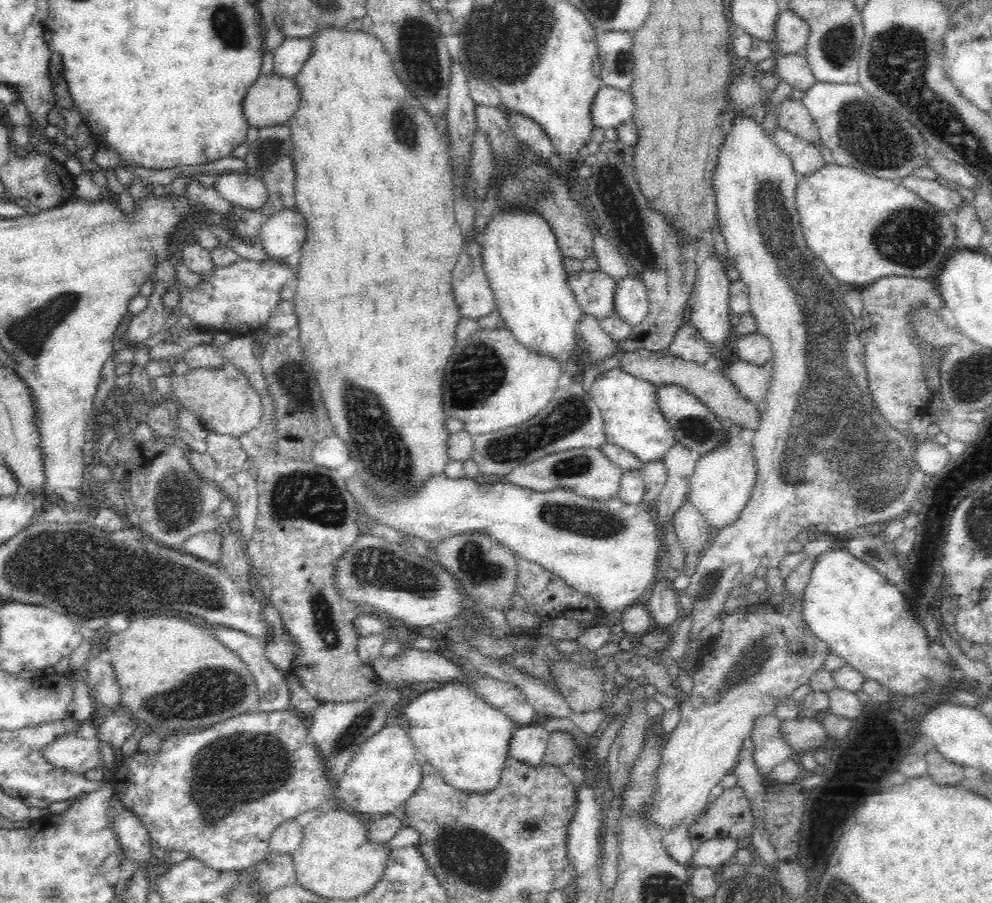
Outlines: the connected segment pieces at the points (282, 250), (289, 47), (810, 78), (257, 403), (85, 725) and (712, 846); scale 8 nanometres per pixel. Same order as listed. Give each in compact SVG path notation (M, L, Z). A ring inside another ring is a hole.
M286 207L266 216L258 241L269 258L284 261L301 250L307 230L304 213L295 207Z
M286 37L283 42L273 50L274 73L295 77L303 65L310 58L314 50L312 37Z
M786 53L776 55L773 60L776 60L776 66L770 68L770 72L783 82L803 92L814 86L816 80L806 55Z
M227 362L220 368L189 368L184 374L169 376L171 392L179 408L196 415L202 424L216 434L237 438L260 422L262 401L238 369Z
M89 719L82 721L82 728L78 734L59 737L55 742L48 744L42 750L42 754L57 768L70 770L75 774L85 774L103 765L100 746L102 743L98 740L97 727Z
M713 838L702 842L691 857L689 866L725 865L733 861L738 850L738 840L733 838Z

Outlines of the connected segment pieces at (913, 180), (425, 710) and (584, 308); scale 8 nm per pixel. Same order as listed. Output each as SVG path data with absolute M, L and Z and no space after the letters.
M910 175L900 179L906 187L916 191L920 197L926 199L928 203L932 203L936 209L944 211L947 214L960 210L962 206L966 206L966 200L960 196L954 188L946 188L936 180L926 180L926 178L918 178Z
M444 683L437 689L428 690L412 700L396 719L407 720L408 735L415 744L427 768L432 768L447 784L471 794L484 795L495 790L500 783L509 749L516 730L515 722L491 706L485 704L466 685Z
M582 270L569 276L569 284L583 314L600 320L614 311L617 281L604 272Z

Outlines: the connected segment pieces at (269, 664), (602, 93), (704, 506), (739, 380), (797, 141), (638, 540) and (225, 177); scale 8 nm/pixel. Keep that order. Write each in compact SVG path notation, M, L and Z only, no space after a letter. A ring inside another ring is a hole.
M220 625L208 626L210 632L220 639L224 646L232 649L236 655L240 655L240 658L249 666L249 669L254 675L258 696L259 696L259 710L260 711L277 711L288 710L292 706L292 691L290 691L290 685L288 685L288 679L282 673L282 669L276 666L268 655L264 653L263 641L256 640L248 634L234 630L224 628Z
M602 85L592 102L594 126L614 128L630 121L634 114L634 101L629 91Z
M735 425L726 427L730 442L704 454L696 462L695 470L690 476L687 498L694 503L712 533L738 520L754 488L757 474L751 455L751 446L740 437L740 430L742 428Z
M744 361L730 362L728 378L738 387L739 392L752 403L764 403L768 394L768 377L771 362L766 366L754 366Z
M777 127L772 136L775 145L792 159L795 173L801 178L826 166L816 144Z
M444 473L432 476L432 478L422 486L424 490L420 490L420 492L408 496L408 498L394 500L394 502L377 502L377 500L373 500L371 494L369 494L369 490L365 490L365 486L362 486L359 480L348 478L348 480L346 480L346 487L348 487L348 491L354 495L354 499L356 499L357 504L361 507L361 510L363 510L367 522L380 522L383 525L394 527L394 529L400 530L402 533L406 533L410 537L422 538L429 543L434 540L442 541L450 535L460 534L462 531L477 531L478 529L488 531L488 533L492 533L496 539L500 540L504 546L511 548L513 554L515 554L514 556L517 558L538 562L546 568L546 570L550 570L554 574L560 575L560 577L564 579L564 582L568 583L568 586L572 586L584 594L592 595L592 598L596 599L596 601L600 603L600 606L602 606L602 609L606 612L621 612L632 604L637 604L638 598L648 592L650 588L653 588L654 582L656 582L656 574L660 572L660 560L662 560L664 556L669 557L668 546L665 546L666 530L664 525L658 523L658 516L656 515L654 505L646 505L644 502L632 503L630 501L625 501L618 496L605 499L590 499L576 494L572 489L555 488L547 491L536 491L506 481L496 481L495 483L480 485L478 482L474 481L474 479L469 479L465 476L452 479Z
M240 171L222 173L213 186L228 202L252 212L262 211L270 202L270 191L266 183L249 173Z

